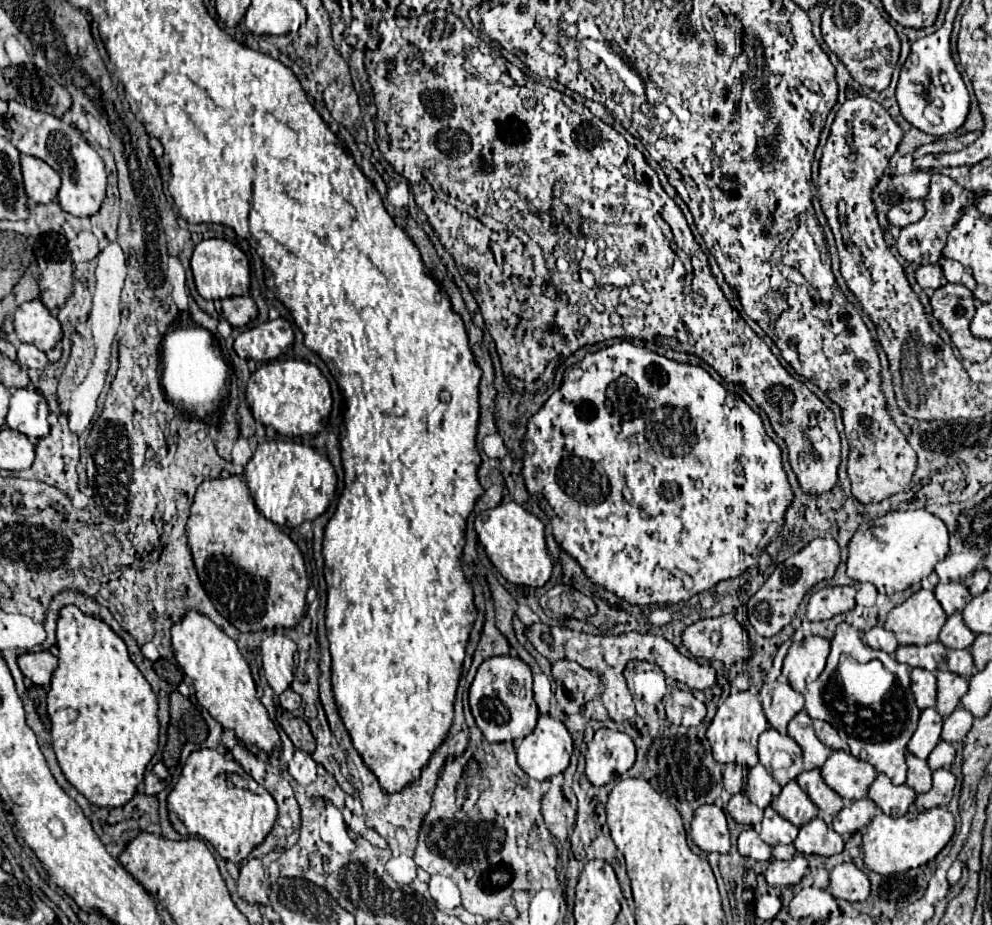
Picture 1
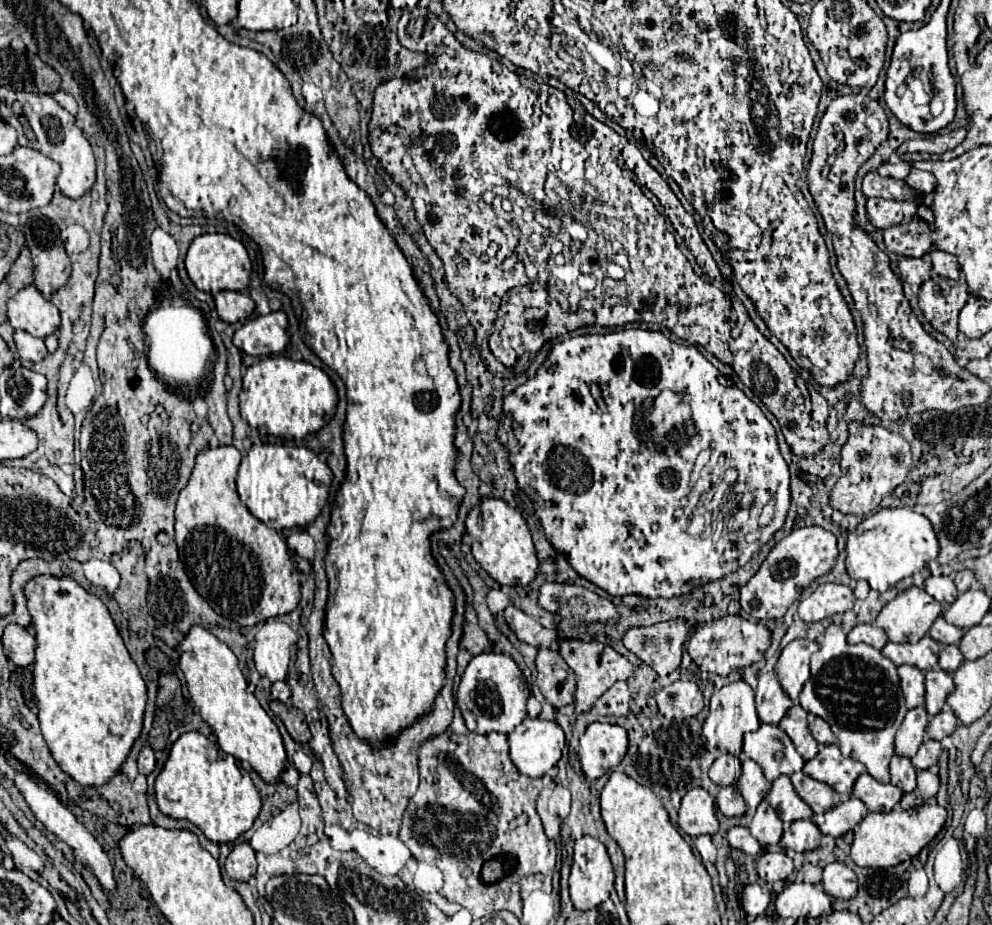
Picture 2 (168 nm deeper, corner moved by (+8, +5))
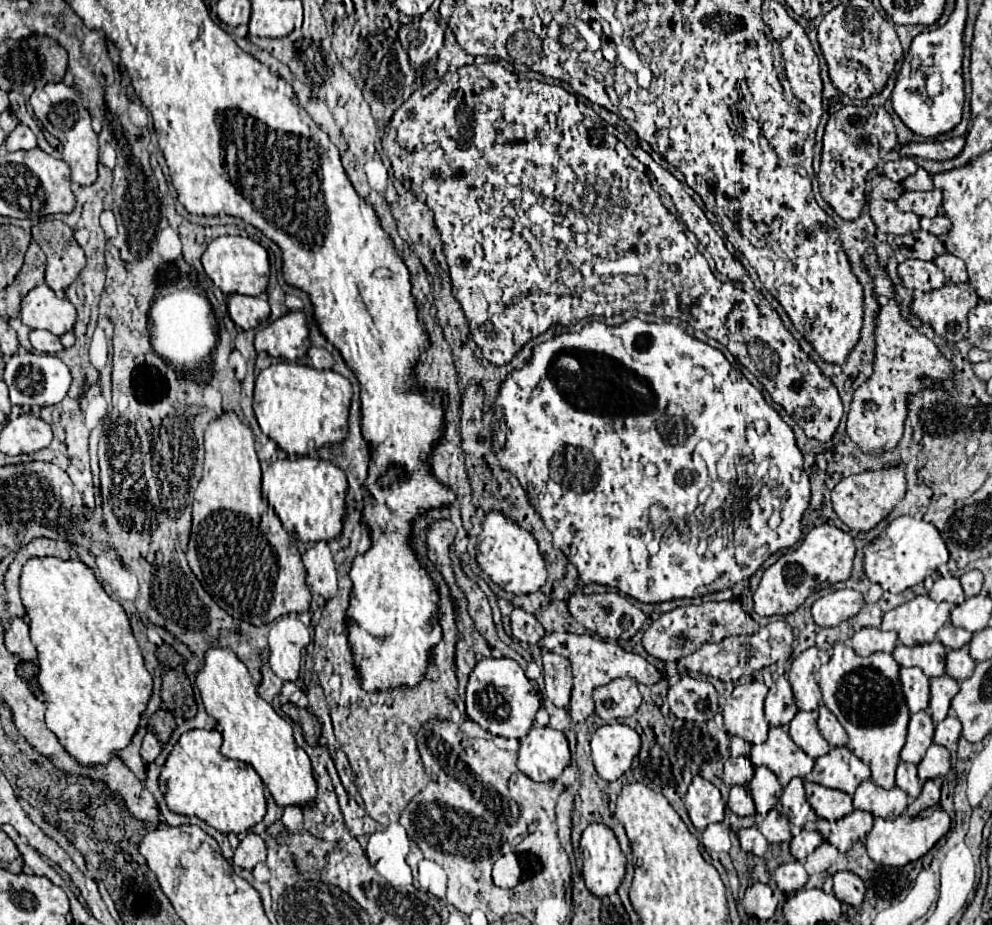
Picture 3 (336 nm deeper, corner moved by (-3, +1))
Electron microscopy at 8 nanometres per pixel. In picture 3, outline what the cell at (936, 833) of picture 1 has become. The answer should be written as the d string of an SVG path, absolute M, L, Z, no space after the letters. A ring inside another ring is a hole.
M938 807L932 811L930 817L908 817L902 813L896 819L876 819L872 831L866 835L866 849L872 861L886 865L886 867L902 867L910 861L918 861L926 855L940 837L950 831L950 817Z

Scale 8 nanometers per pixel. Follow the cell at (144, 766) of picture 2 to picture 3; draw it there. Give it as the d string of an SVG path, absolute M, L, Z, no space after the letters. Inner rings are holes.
M148 731L148 733L144 735L142 747L140 747L140 755L142 755L142 759L144 759L146 763L154 761L154 759L160 755L160 743L158 743L158 739L156 739L154 733Z

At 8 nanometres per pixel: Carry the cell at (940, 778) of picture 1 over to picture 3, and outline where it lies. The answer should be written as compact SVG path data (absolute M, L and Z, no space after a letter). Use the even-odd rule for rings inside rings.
M930 779L930 781L924 783L922 793L908 805L906 813L908 813L910 817L916 817L920 811L924 811L924 809L928 809L928 807L936 807L938 801L940 801L940 781Z

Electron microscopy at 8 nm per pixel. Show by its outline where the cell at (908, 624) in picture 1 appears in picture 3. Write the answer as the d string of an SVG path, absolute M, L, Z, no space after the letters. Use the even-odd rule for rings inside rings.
M918 595L912 601L898 605L884 613L882 631L896 631L900 643L912 647L914 643L930 643L936 631L950 619L950 605L936 603L928 595Z

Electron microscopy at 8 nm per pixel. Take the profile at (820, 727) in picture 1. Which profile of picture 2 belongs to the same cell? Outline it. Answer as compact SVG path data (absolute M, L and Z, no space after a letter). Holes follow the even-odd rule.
M809 715L809 731L817 739L817 743L821 743L821 745L835 743L835 735L833 735L831 727L817 715Z

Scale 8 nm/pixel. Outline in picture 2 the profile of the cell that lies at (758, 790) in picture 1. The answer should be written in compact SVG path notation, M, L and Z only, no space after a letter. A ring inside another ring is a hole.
M743 759L743 771L741 771L741 777L737 781L737 787L749 807L749 811L753 811L761 799L767 795L767 791L771 789L771 783L765 779L763 775L763 769L751 761L751 759Z

